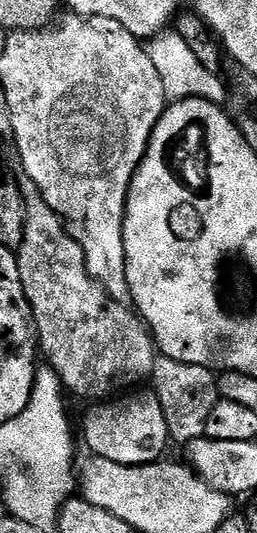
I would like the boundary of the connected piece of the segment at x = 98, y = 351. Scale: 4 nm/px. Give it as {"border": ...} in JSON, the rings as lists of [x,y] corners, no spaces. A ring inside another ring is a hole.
{"border":[[[24,180],[19,187],[24,199],[24,235],[16,254],[16,263],[43,361],[59,376],[63,389],[69,395],[77,394],[80,398],[108,400],[129,388],[139,387],[136,385],[143,378],[144,381],[151,379],[158,357],[151,333],[127,305],[109,298],[107,292],[92,279],[82,248],[70,237],[67,227],[46,204],[43,196],[37,194],[34,183]]]}

